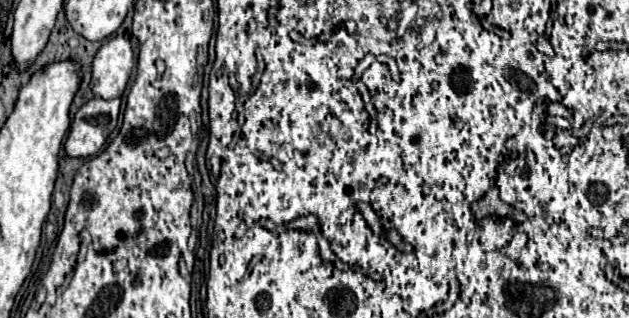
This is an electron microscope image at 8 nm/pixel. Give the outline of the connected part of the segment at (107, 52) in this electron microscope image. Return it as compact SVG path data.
M110 37L94 57L90 87L102 99L120 97L134 67L132 45L126 37Z

